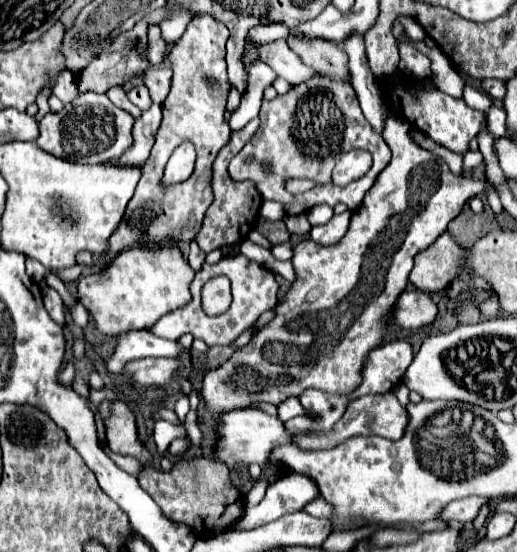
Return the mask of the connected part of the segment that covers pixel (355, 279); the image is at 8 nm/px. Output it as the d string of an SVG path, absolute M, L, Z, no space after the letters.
M391 113L383 139L393 151L393 159L367 191L359 209L351 213L349 231L339 247L317 247L311 239L295 246L291 261L297 279L289 297L285 295L283 303L275 305L277 317L225 365L205 375L201 397L209 411L243 409L251 401L279 405L291 395L301 395L307 387L329 393L353 391L361 383L359 373L367 351L383 339L385 315L407 285L413 257L447 229L467 199L485 195L483 181L453 175L441 157L413 143L405 117Z

